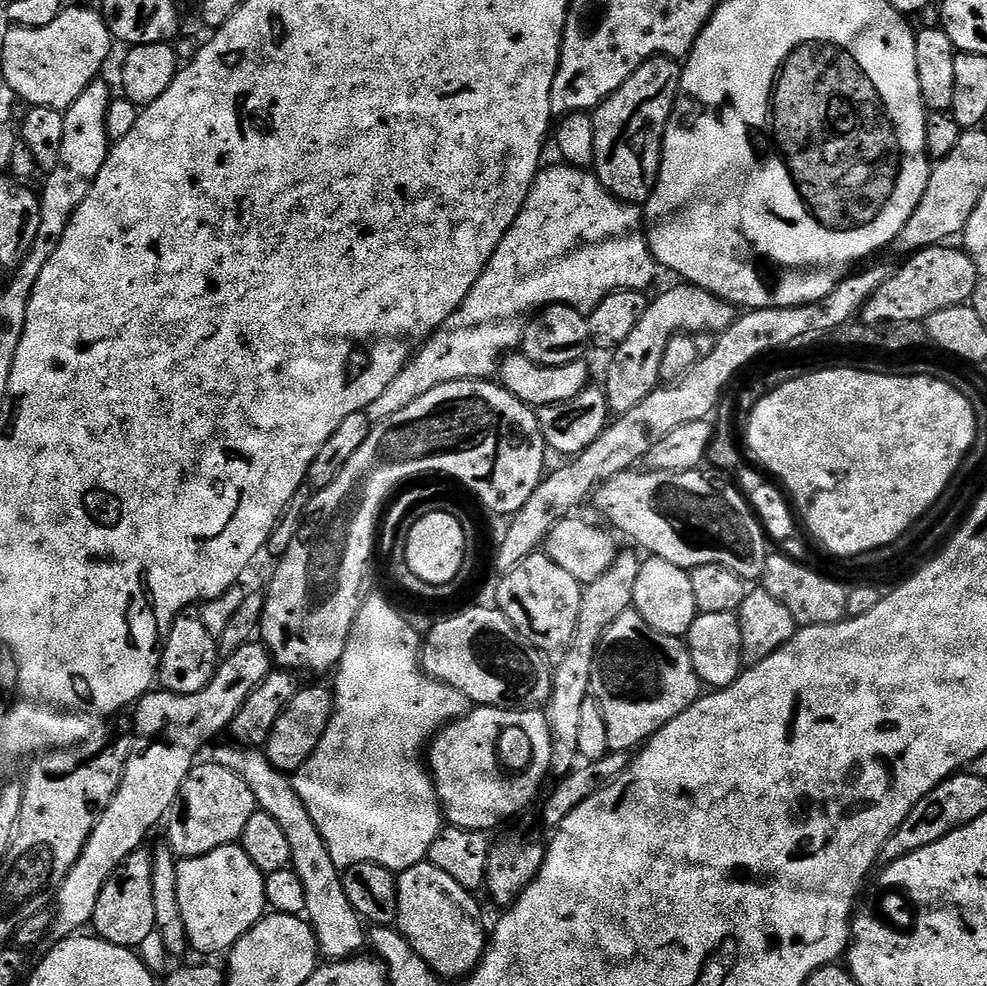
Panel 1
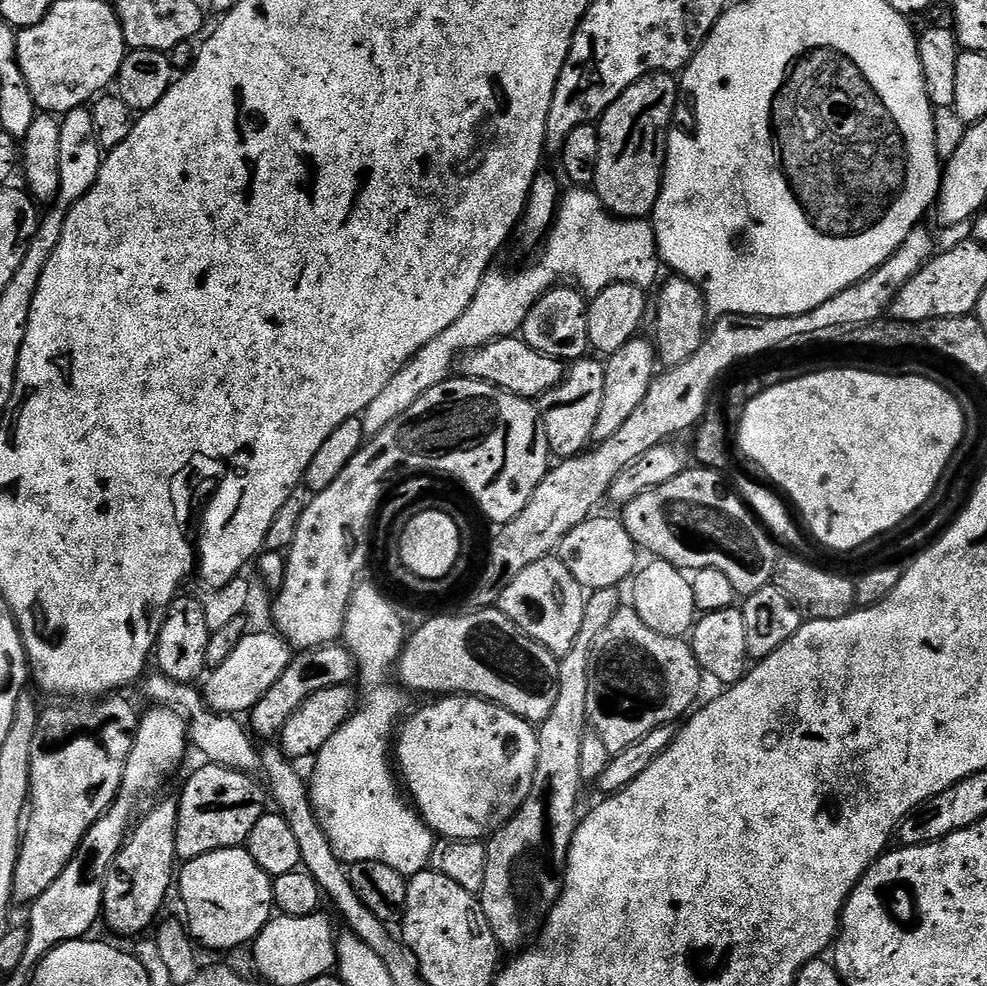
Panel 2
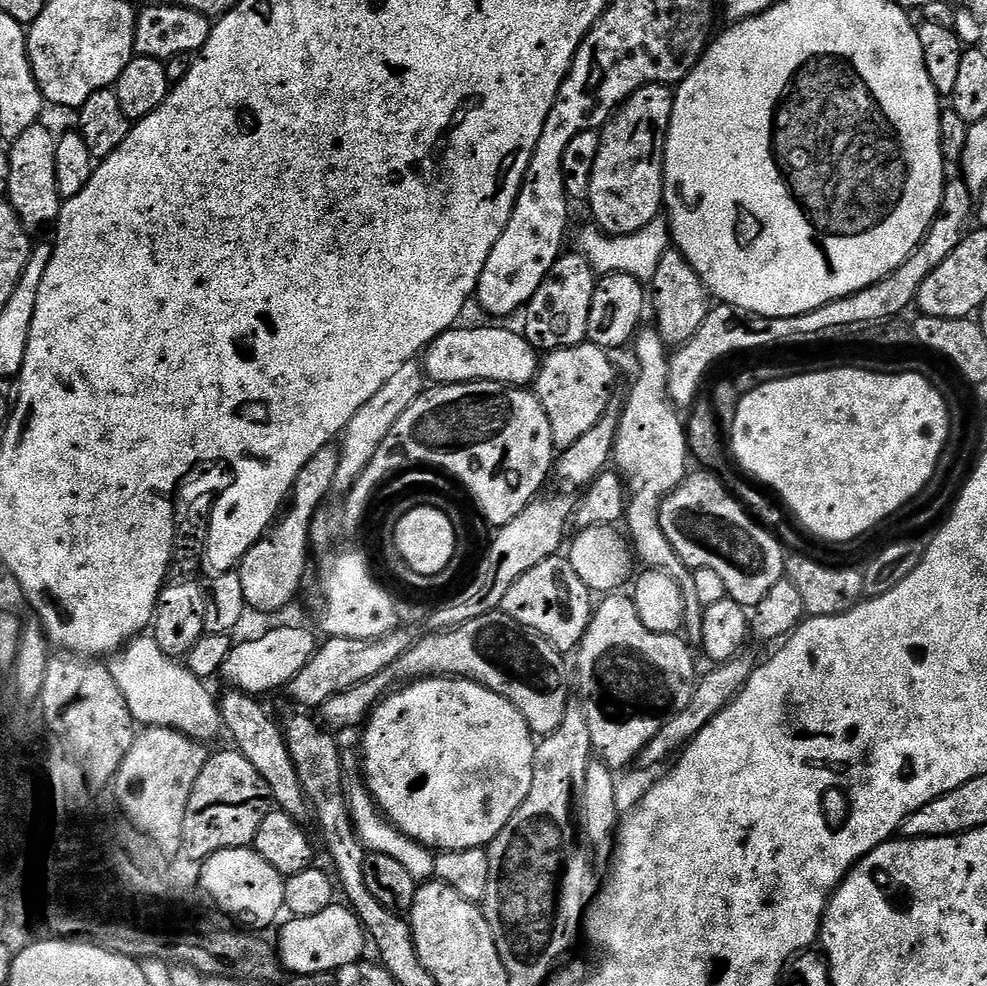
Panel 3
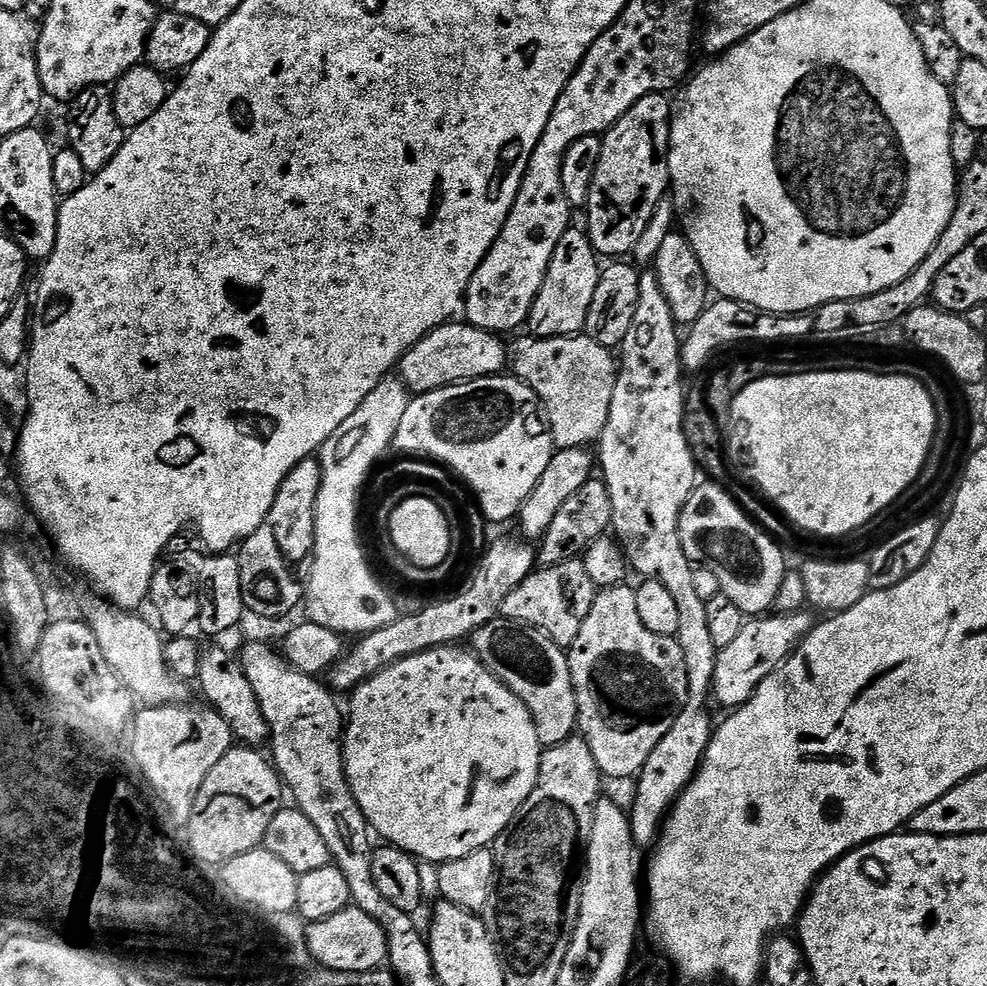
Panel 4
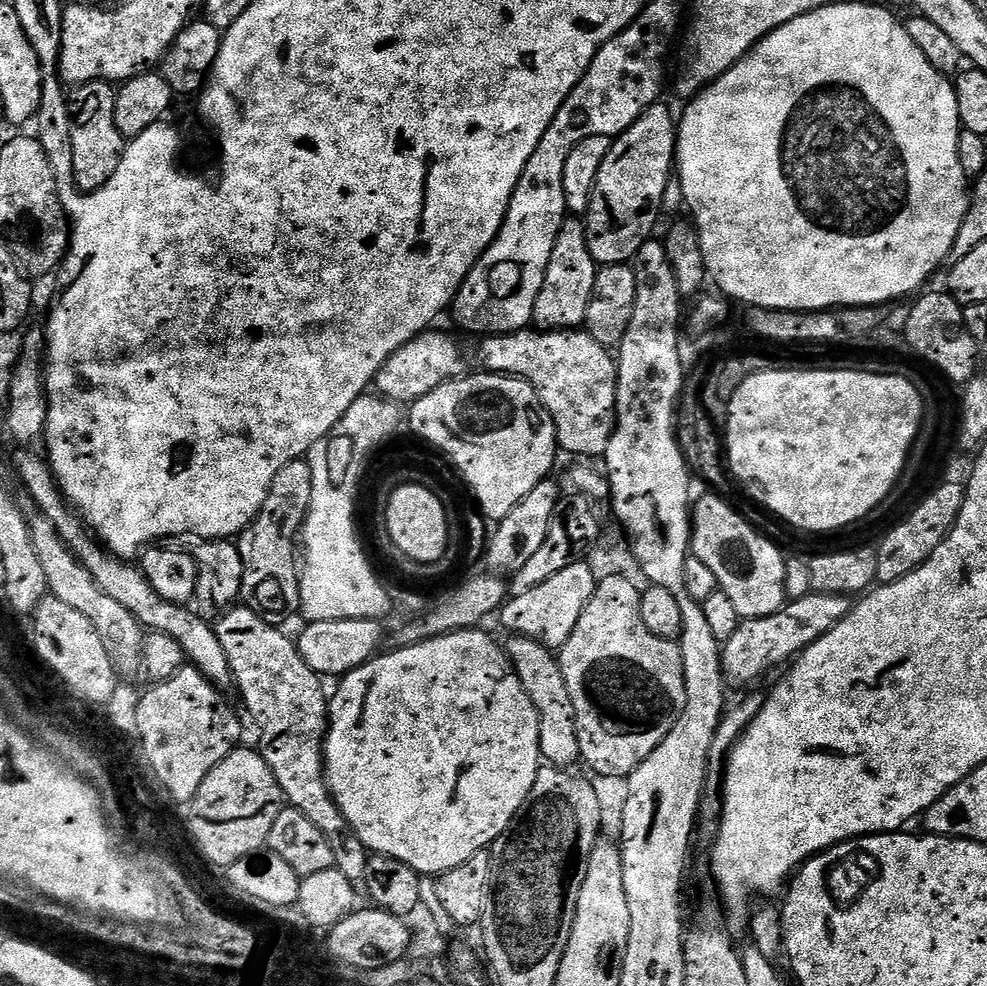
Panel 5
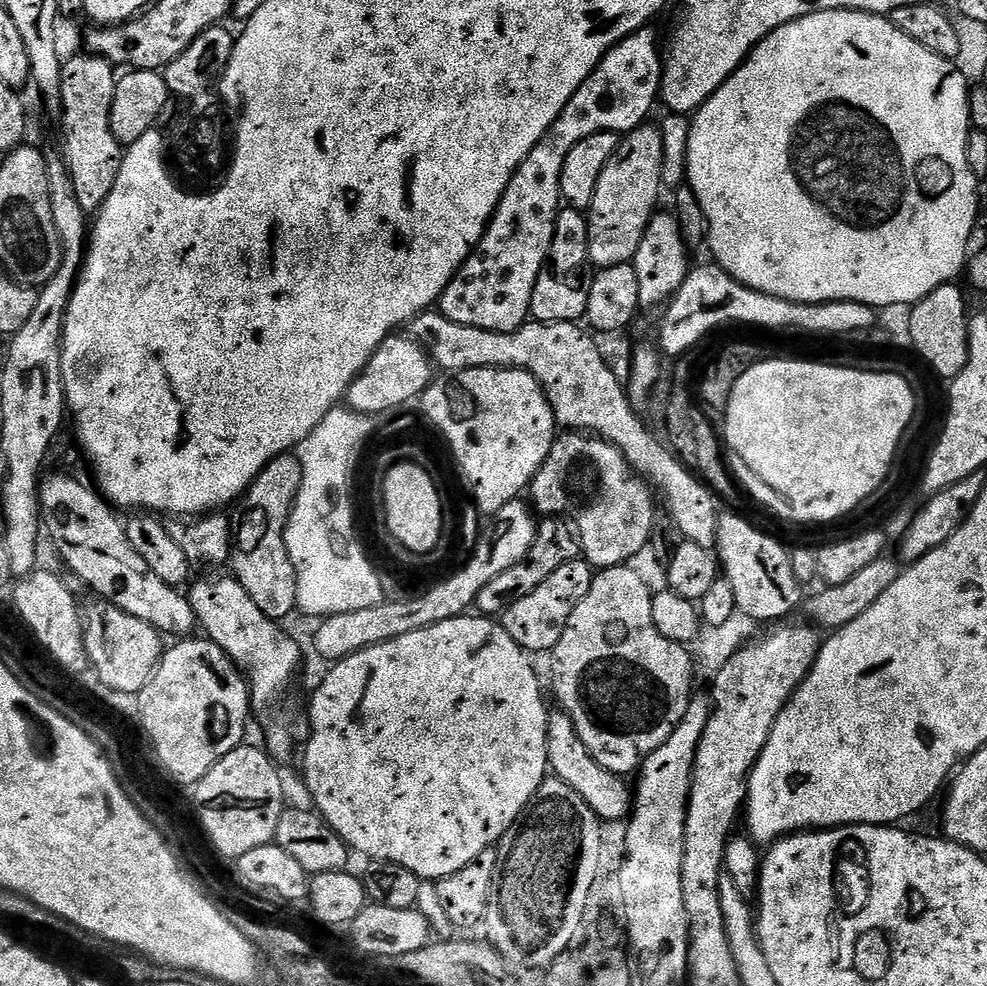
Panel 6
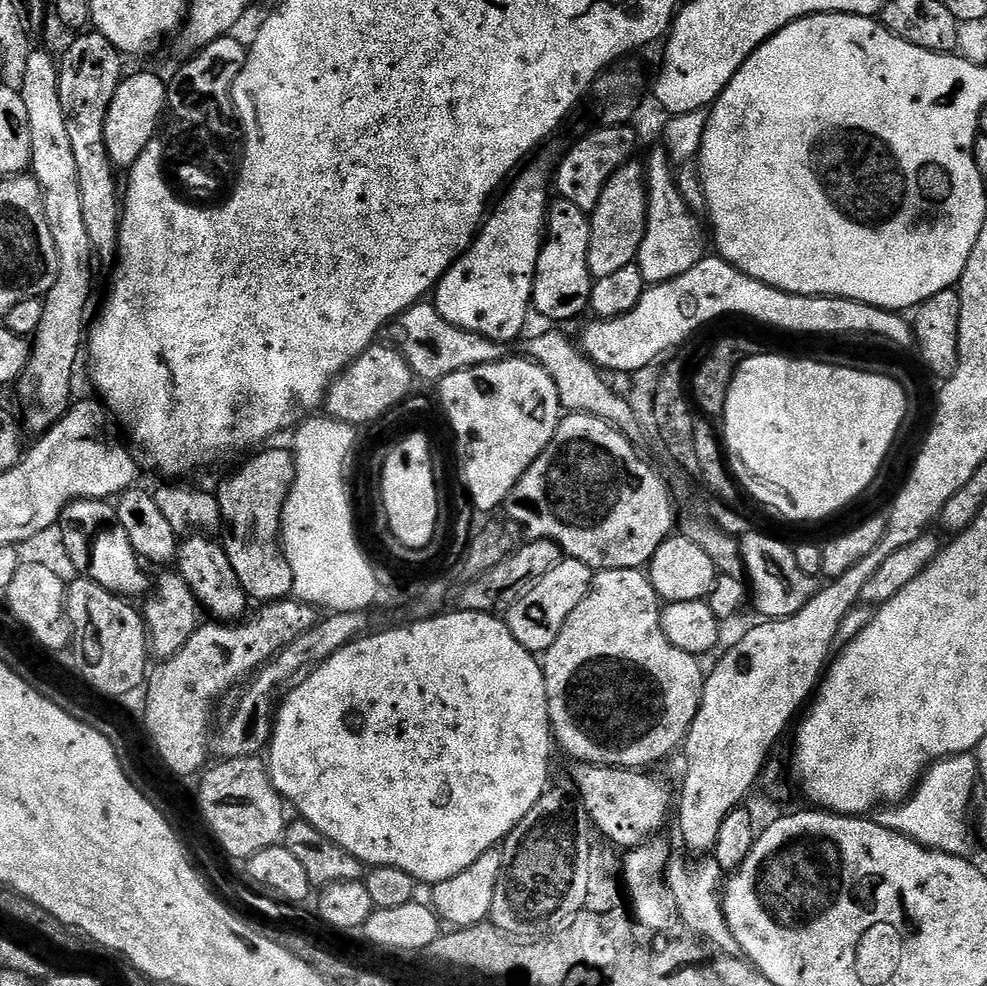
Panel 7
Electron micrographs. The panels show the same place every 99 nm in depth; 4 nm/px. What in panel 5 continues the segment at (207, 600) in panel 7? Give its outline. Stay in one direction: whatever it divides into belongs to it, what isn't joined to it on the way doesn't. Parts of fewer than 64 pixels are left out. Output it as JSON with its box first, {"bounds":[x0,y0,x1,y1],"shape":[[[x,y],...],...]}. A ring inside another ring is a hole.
{"bounds":[214,606,369,886],"shape":[[[233,606],[215,621],[214,627],[218,634],[218,642],[222,642],[222,650],[226,650],[226,658],[230,658],[230,670],[235,691],[240,691],[248,712],[254,723],[260,727],[260,745],[258,751],[263,756],[266,766],[274,770],[274,778],[278,778],[278,786],[282,786],[287,803],[297,808],[322,834],[334,850],[334,858],[338,870],[350,878],[357,886],[364,884],[368,869],[369,850],[360,841],[358,834],[346,822],[342,810],[336,805],[332,791],[328,789],[328,779],[324,777],[324,735],[328,732],[329,693],[324,693],[325,681],[302,658],[297,641],[292,640],[275,624],[267,624],[258,614],[243,606]]]}

